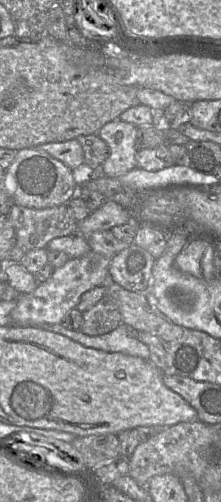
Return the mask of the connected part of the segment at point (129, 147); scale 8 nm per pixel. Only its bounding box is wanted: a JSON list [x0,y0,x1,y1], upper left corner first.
[98,119,138,178]

